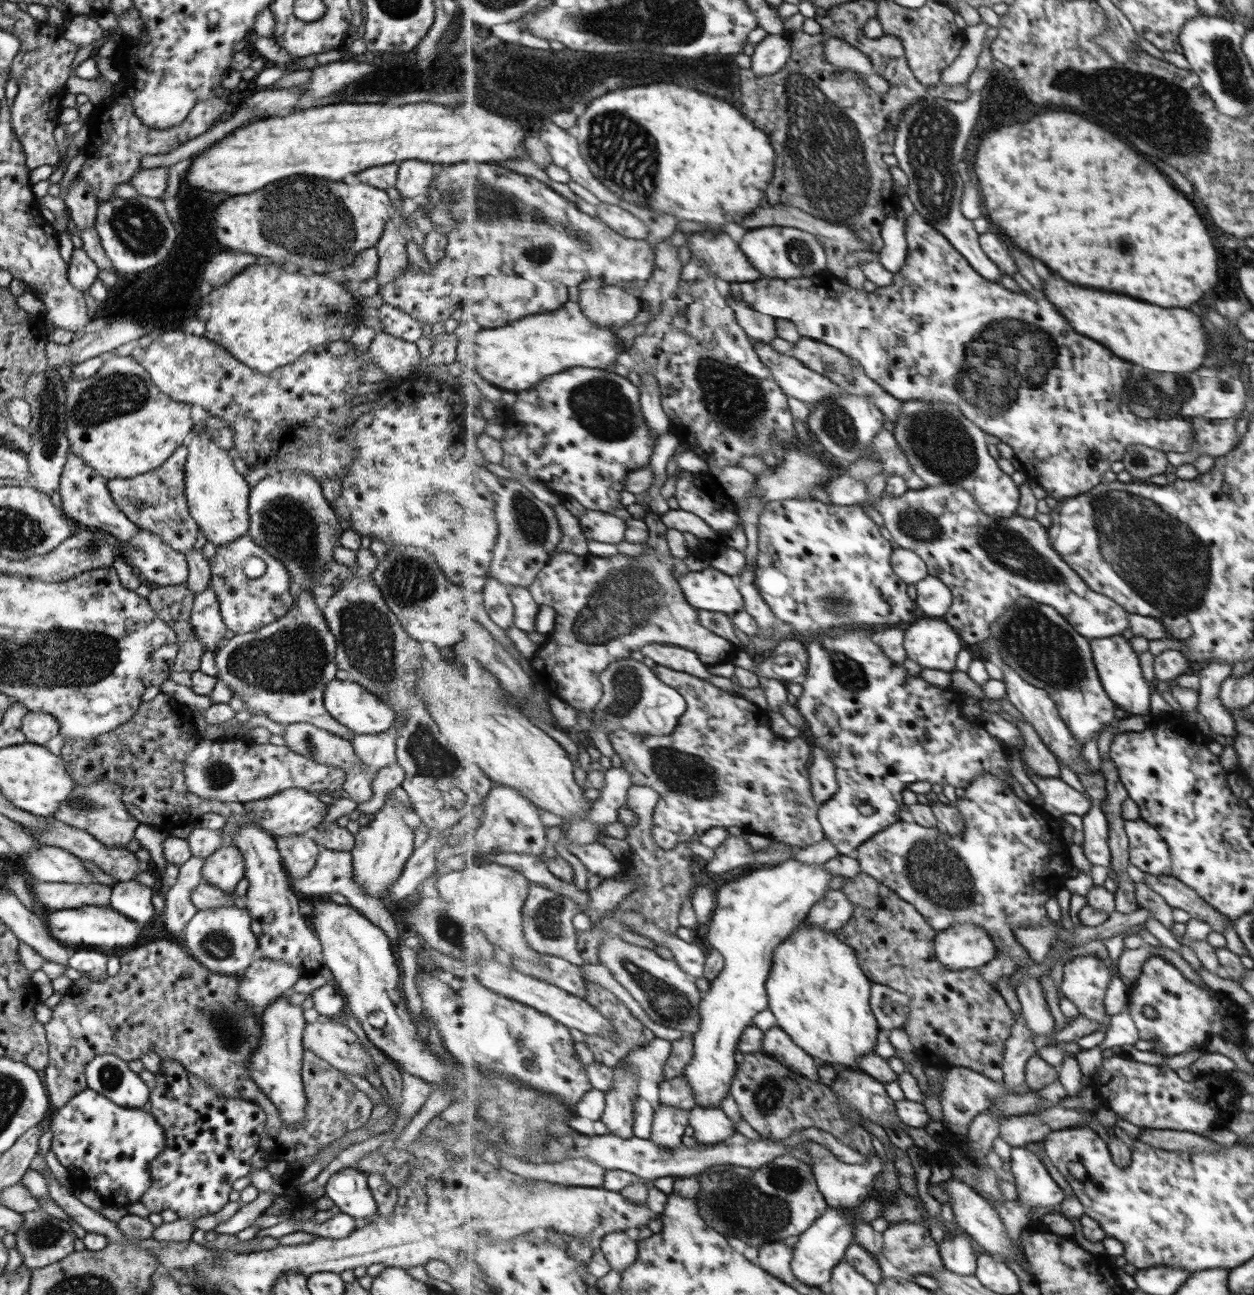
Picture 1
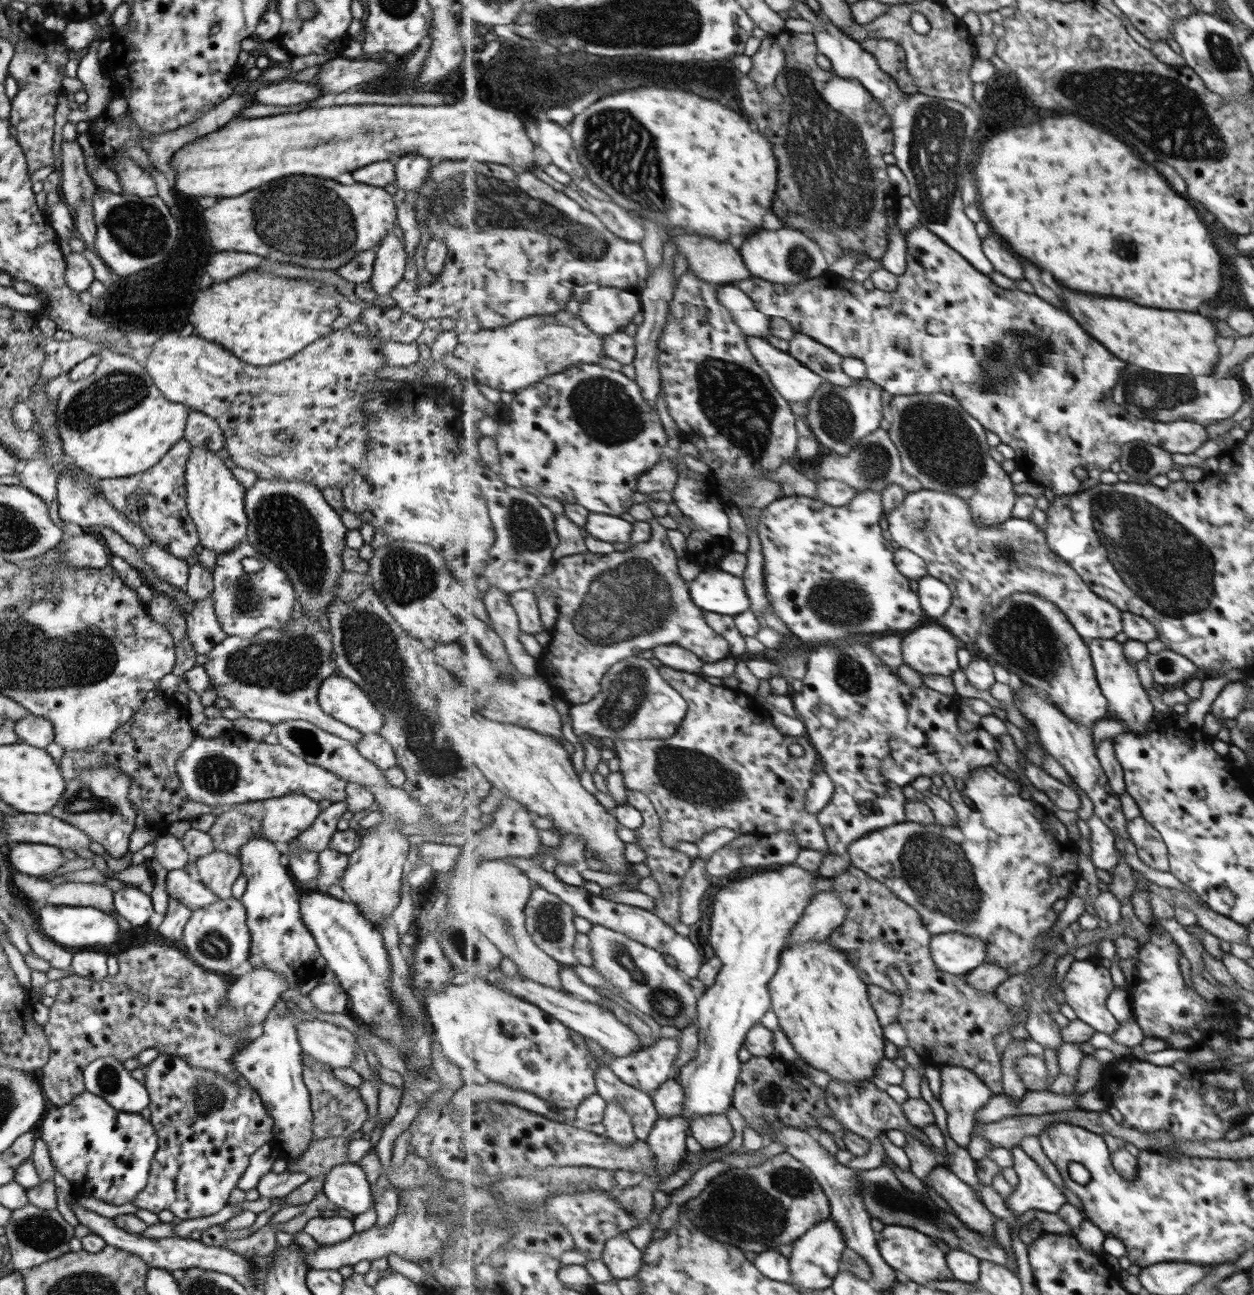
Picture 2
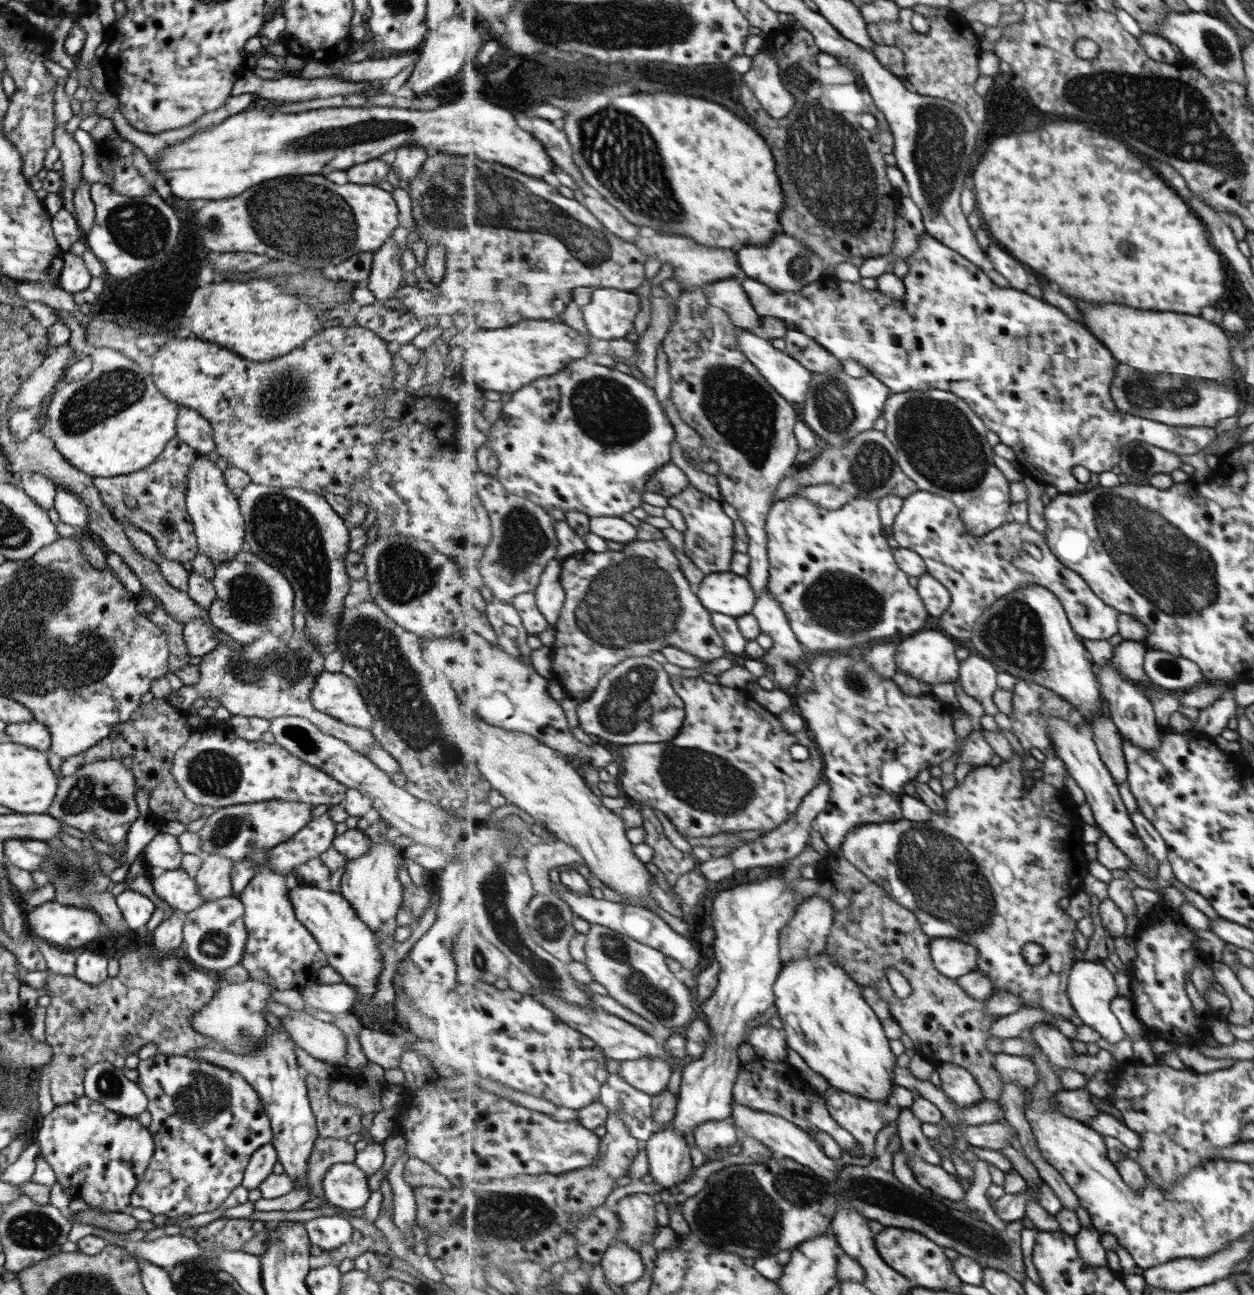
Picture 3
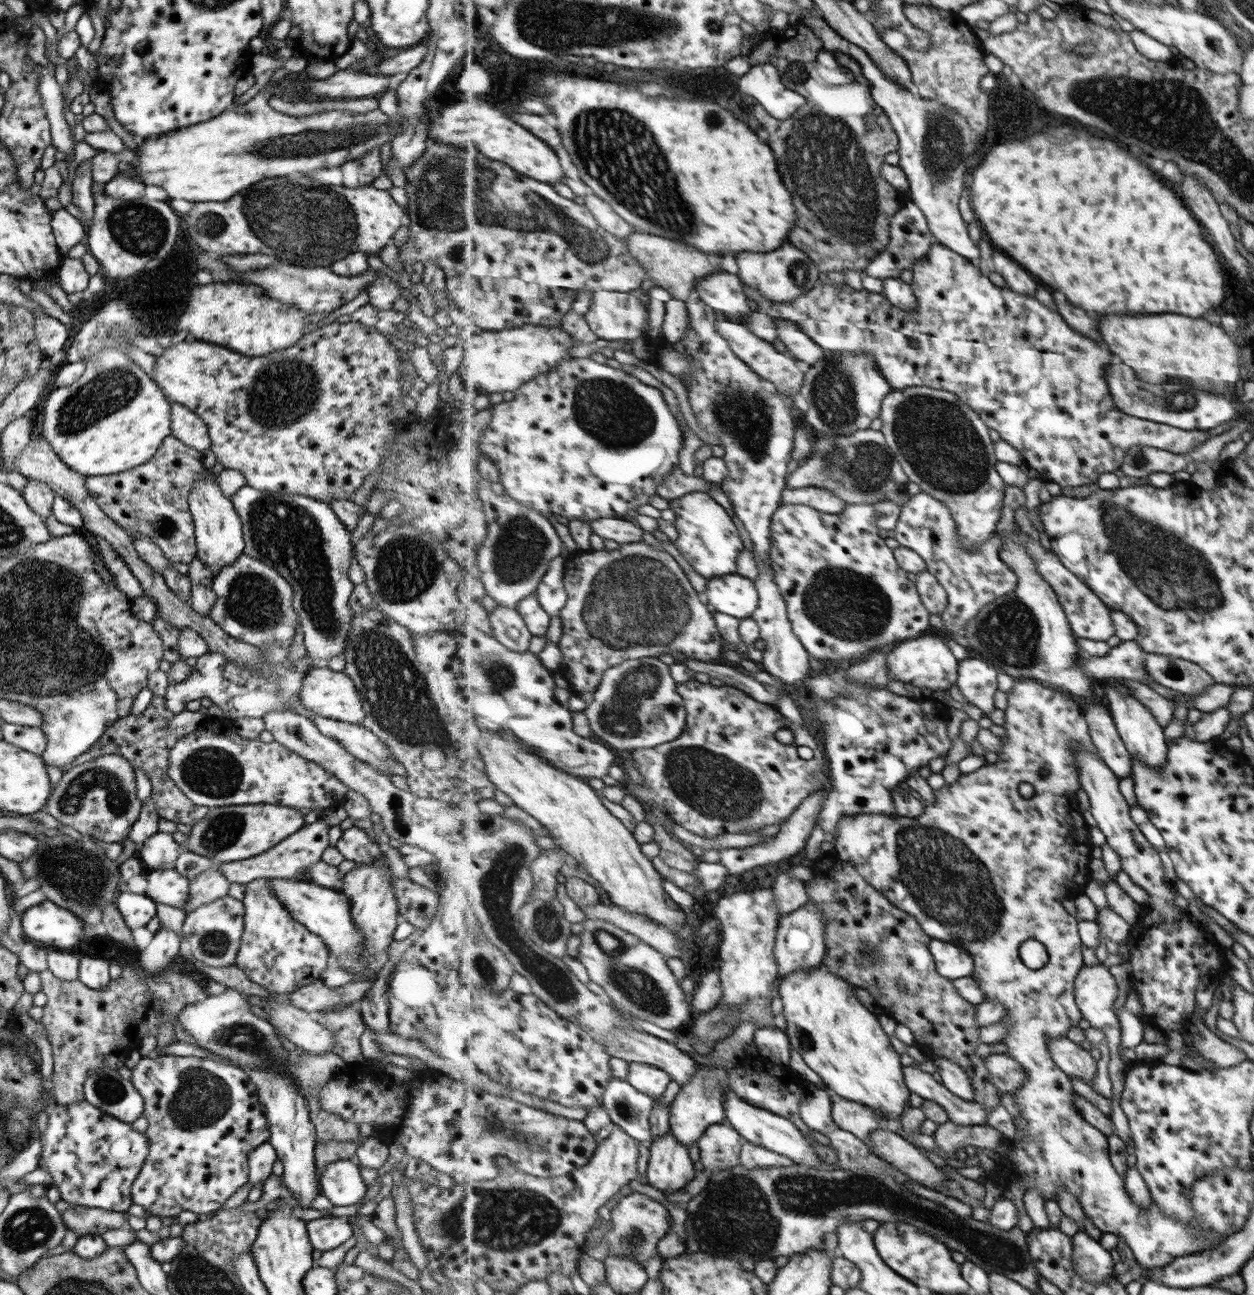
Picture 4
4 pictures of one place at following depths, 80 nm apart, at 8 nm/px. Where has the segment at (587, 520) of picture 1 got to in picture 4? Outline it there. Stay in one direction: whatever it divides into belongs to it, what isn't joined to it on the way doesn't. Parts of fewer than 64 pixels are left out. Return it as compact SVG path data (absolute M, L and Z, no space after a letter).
M599 518L592 522L592 531L602 538L622 544L641 542L645 532L633 522L621 518Z

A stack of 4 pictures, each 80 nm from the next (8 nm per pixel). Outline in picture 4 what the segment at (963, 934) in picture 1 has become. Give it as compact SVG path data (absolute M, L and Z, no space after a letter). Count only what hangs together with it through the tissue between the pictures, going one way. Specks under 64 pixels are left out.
M932 939L930 943L938 971L952 981L971 976L976 968L973 954L959 945Z

